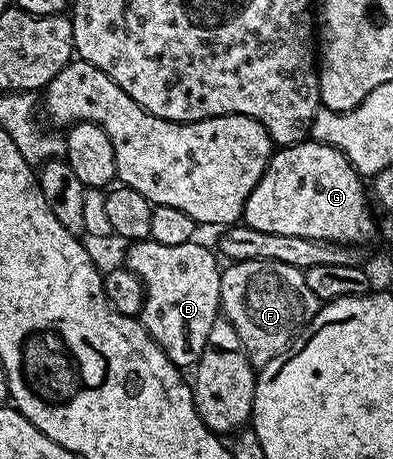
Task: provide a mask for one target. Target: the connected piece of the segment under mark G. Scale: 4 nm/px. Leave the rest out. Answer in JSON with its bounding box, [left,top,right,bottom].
[242,140,375,244]

